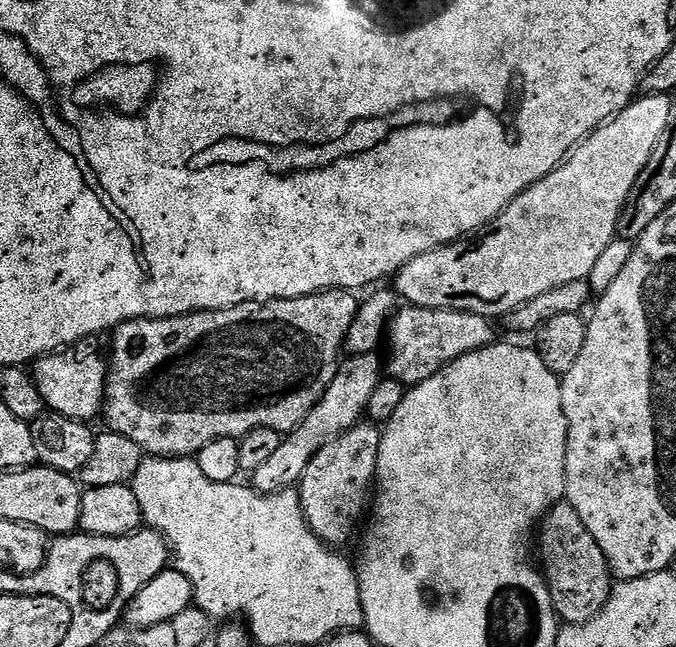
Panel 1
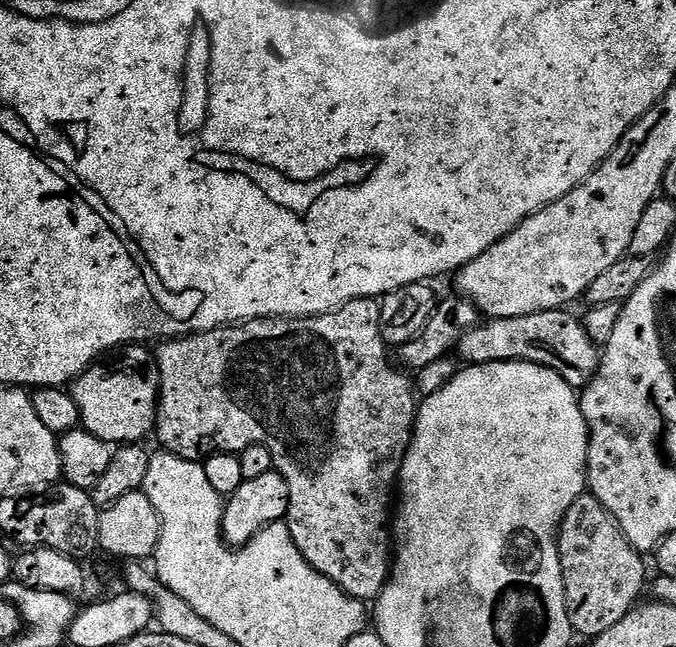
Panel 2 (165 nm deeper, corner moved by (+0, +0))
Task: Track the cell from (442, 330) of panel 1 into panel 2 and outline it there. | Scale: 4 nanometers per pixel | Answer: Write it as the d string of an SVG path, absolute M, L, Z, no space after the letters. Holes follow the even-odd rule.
M555 308L549 312L539 312L529 316L519 316L518 318L492 318L488 324L477 323L467 329L458 345L459 359L465 365L489 364L490 362L510 362L511 360L525 360L538 366L546 366L554 370L571 388L583 390L588 383L596 377L596 372L600 369L601 349L595 344L590 336L586 334L583 323L571 316L571 311Z

